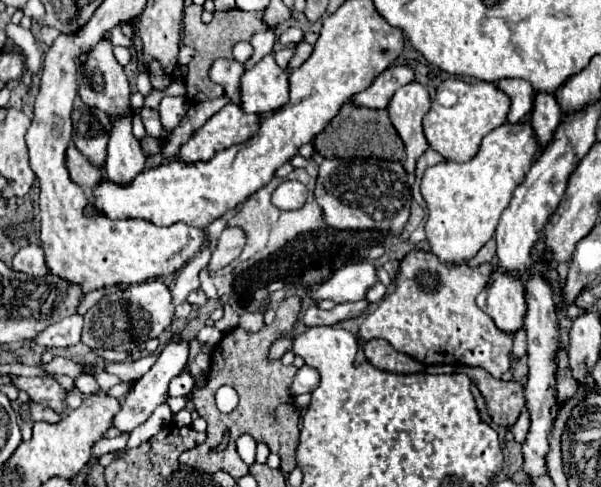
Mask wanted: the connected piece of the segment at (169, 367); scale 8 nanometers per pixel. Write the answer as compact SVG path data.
M171 338L171 340L161 348L159 358L157 358L157 362L151 366L151 370L149 370L147 374L143 374L143 376L137 380L137 384L129 390L129 394L127 394L127 398L125 398L125 402L123 402L123 406L121 406L121 410L117 412L117 416L115 416L115 420L113 420L113 426L117 426L121 432L131 432L133 428L141 426L141 424L153 414L153 410L169 398L167 386L169 386L171 378L175 378L177 374L181 374L181 372L185 370L187 358L189 358L189 342L183 340L183 338L177 338L177 340Z

